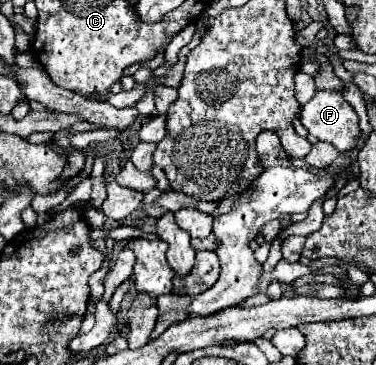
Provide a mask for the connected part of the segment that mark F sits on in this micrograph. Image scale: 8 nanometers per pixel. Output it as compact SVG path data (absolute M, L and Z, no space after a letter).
M318 89L314 97L300 107L300 123L310 135L332 143L340 153L354 149L360 139L358 115L340 91Z

